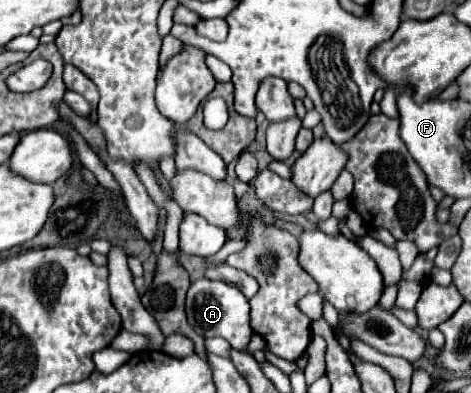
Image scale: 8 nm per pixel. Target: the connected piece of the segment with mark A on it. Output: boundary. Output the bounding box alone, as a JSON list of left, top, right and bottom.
[187,278,253,350]

